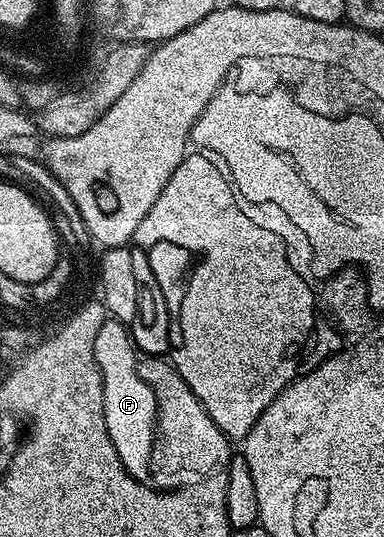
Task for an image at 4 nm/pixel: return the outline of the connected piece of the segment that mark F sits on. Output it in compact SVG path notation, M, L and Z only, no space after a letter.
M108 318L101 330L97 330L93 354L103 379L105 426L109 430L109 438L113 438L113 450L117 450L121 466L125 466L134 480L146 481L151 474L151 451L155 437L155 395L139 373L140 357L131 338L130 327L120 320Z

